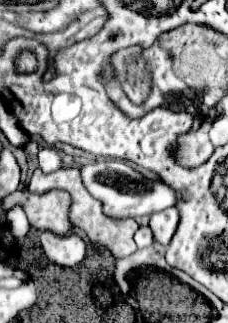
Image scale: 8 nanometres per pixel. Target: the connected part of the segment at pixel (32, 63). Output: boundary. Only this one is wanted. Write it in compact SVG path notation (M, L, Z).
M23 52L21 58L19 58L19 72L31 72L31 70L35 70L35 66L37 66L35 54Z

